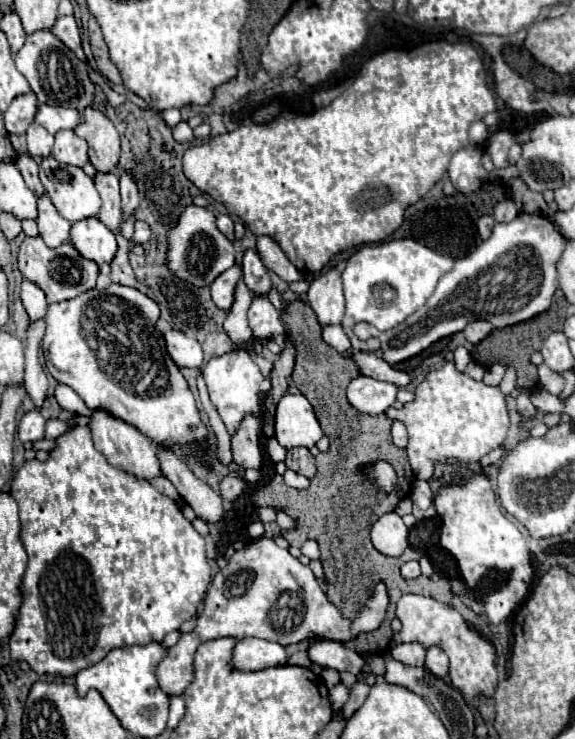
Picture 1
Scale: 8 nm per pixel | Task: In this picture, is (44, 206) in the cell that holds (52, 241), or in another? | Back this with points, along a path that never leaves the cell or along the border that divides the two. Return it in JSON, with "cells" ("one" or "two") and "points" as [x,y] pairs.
{"cells":"one","points":[[51,211]]}

